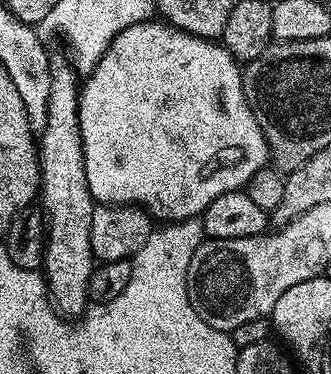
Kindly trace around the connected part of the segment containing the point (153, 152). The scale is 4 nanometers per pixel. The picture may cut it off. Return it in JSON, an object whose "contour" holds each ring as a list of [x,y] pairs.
{"contour":[[[163,20],[139,22],[114,36],[96,67],[85,78],[88,79],[85,82],[83,79],[78,90],[78,124],[82,136],[82,156],[86,164],[86,184],[93,203],[109,206],[135,204],[147,210],[157,223],[181,222],[203,215],[205,208],[214,200],[218,200],[218,196],[226,192],[244,190],[250,178],[269,165],[270,155],[266,136],[262,136],[262,128],[258,128],[258,120],[254,120],[254,112],[246,100],[241,63],[237,62],[234,56],[230,56],[228,49],[219,41],[188,34]]]}

